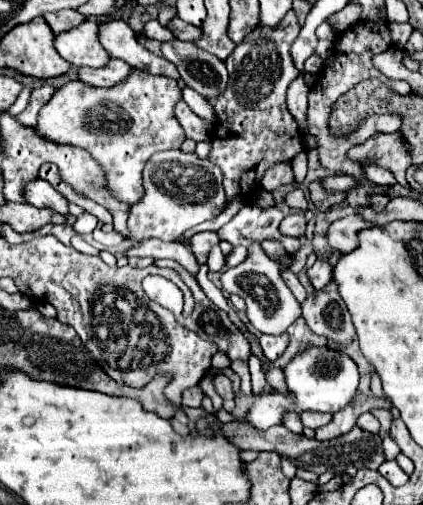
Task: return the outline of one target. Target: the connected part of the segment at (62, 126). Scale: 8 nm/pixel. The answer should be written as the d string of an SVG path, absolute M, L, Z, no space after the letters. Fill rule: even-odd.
M133 69L127 79L113 87L93 87L81 81L69 81L53 93L49 103L39 111L37 131L55 143L83 147L101 165L107 191L135 205L143 197L143 167L157 151L179 149L185 133L173 115L173 103L181 97L175 79ZM115 105L115 107L105 107Z

